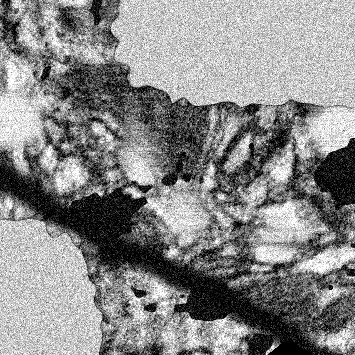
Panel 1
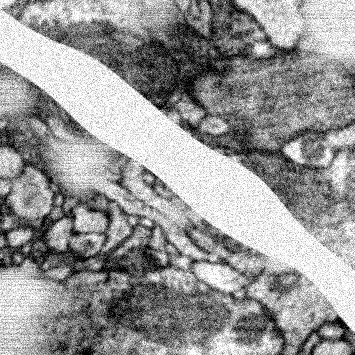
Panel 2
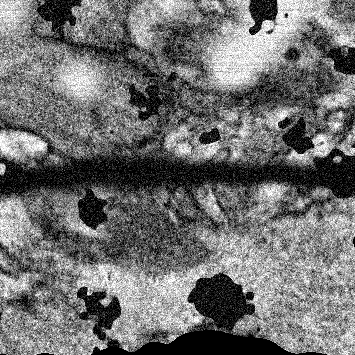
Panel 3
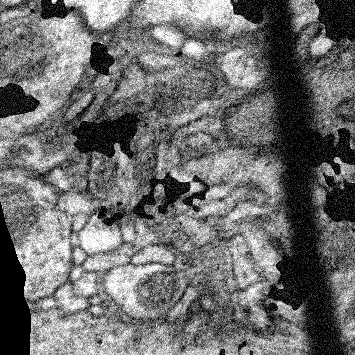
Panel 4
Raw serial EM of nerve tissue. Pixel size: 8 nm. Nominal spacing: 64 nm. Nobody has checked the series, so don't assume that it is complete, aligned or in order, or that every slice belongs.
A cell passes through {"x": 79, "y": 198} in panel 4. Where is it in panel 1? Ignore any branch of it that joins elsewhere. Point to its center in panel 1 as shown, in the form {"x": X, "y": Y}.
{"x": 70, "y": 175}

